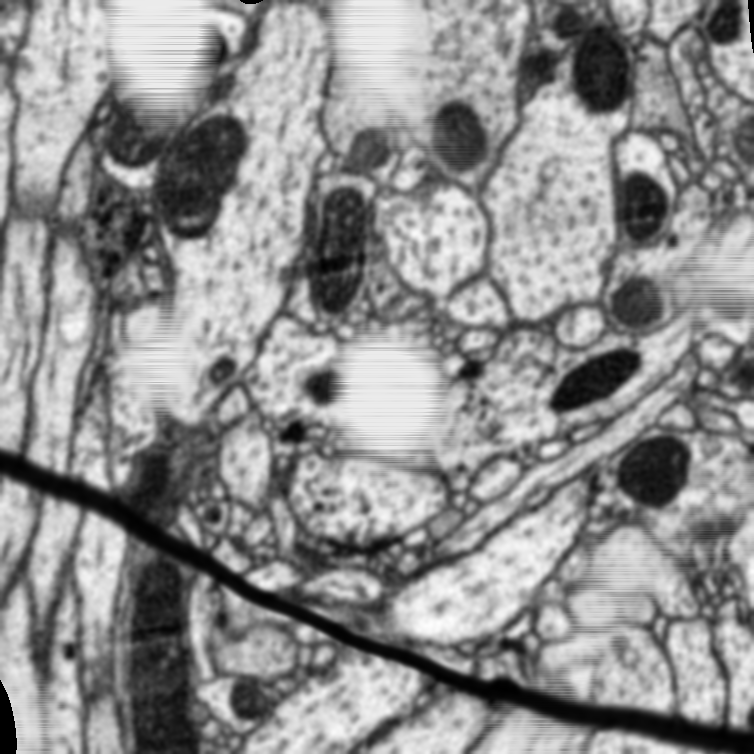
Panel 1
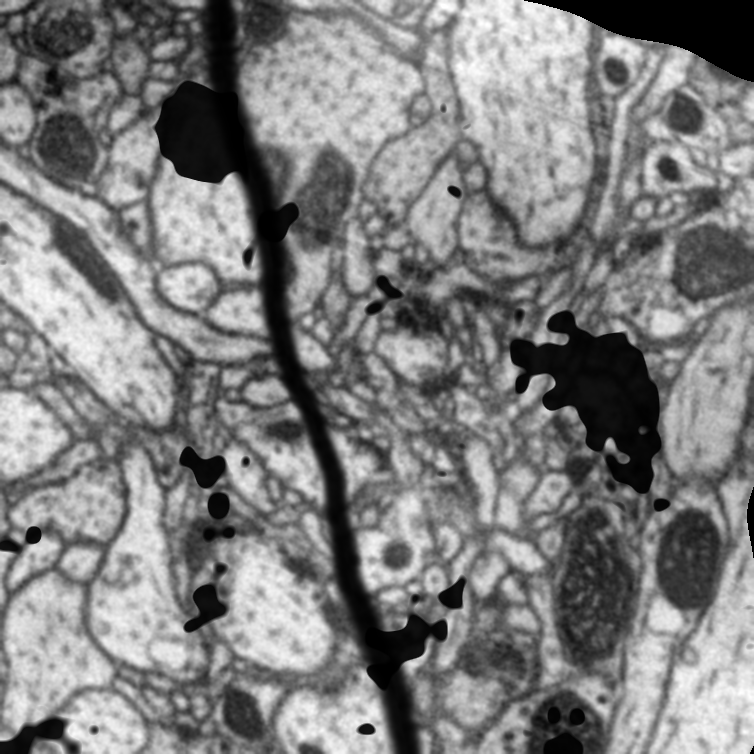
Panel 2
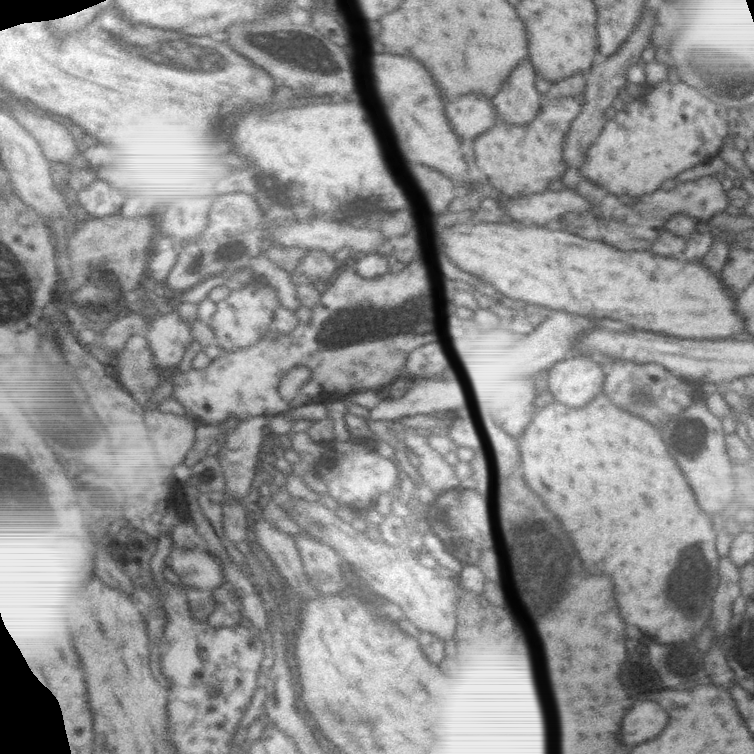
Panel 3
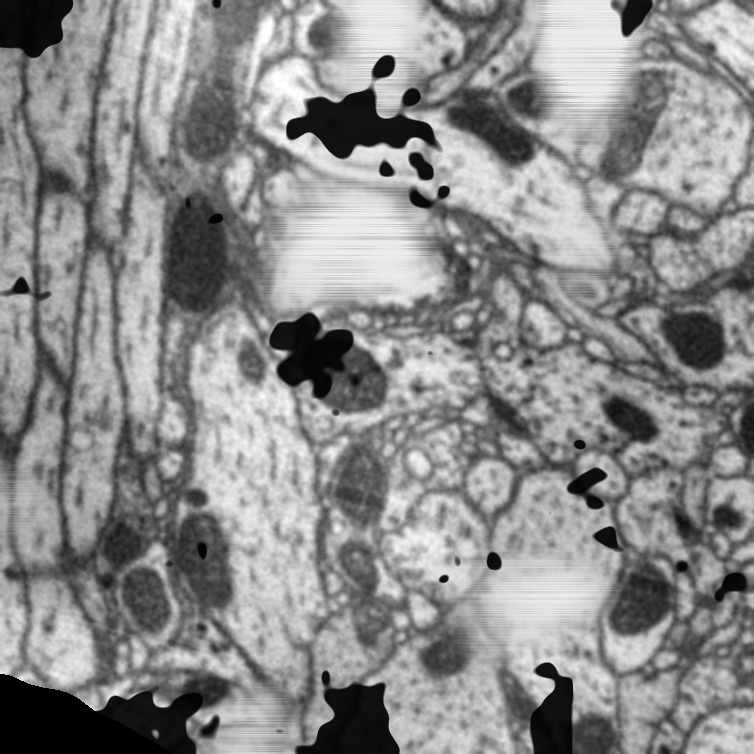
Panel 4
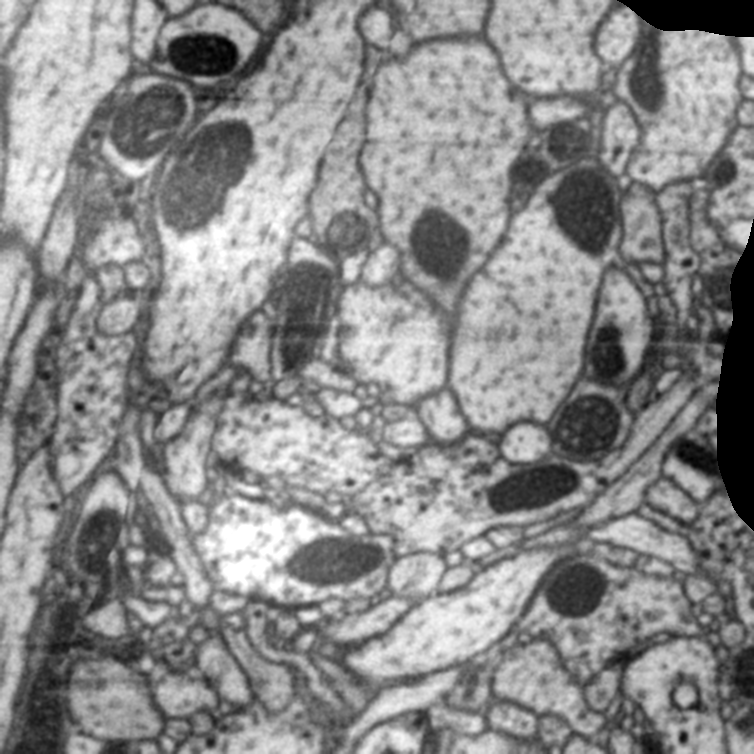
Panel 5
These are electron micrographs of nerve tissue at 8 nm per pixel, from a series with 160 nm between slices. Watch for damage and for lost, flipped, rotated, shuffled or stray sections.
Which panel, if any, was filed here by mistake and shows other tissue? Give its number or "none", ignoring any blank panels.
none

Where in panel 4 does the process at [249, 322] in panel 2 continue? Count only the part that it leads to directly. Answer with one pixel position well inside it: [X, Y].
[489, 486]

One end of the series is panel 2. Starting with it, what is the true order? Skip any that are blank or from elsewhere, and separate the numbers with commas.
2, 3, 5, 1, 4

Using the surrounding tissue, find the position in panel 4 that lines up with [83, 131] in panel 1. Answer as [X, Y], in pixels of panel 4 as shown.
[86, 597]

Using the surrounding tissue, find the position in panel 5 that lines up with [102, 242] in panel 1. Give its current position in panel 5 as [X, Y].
[90, 229]

